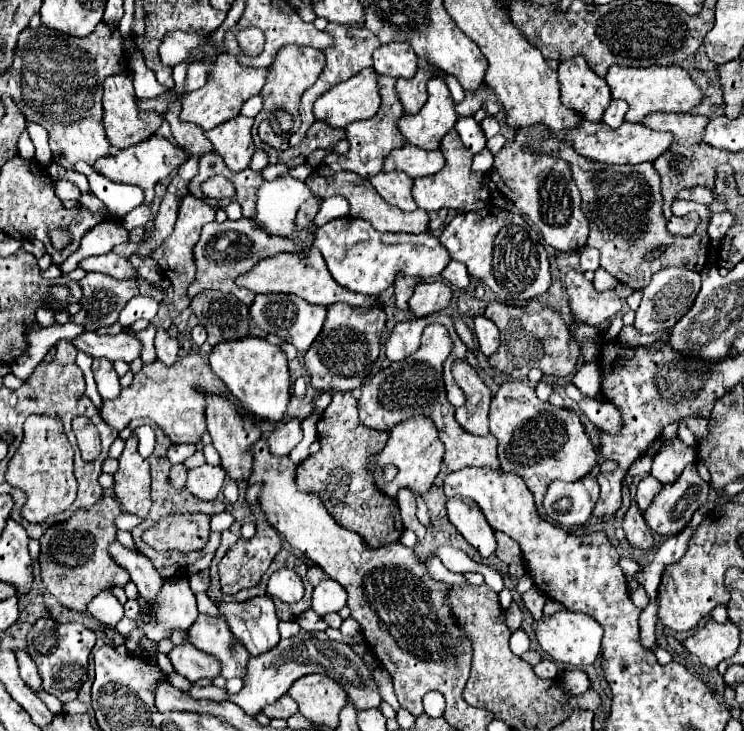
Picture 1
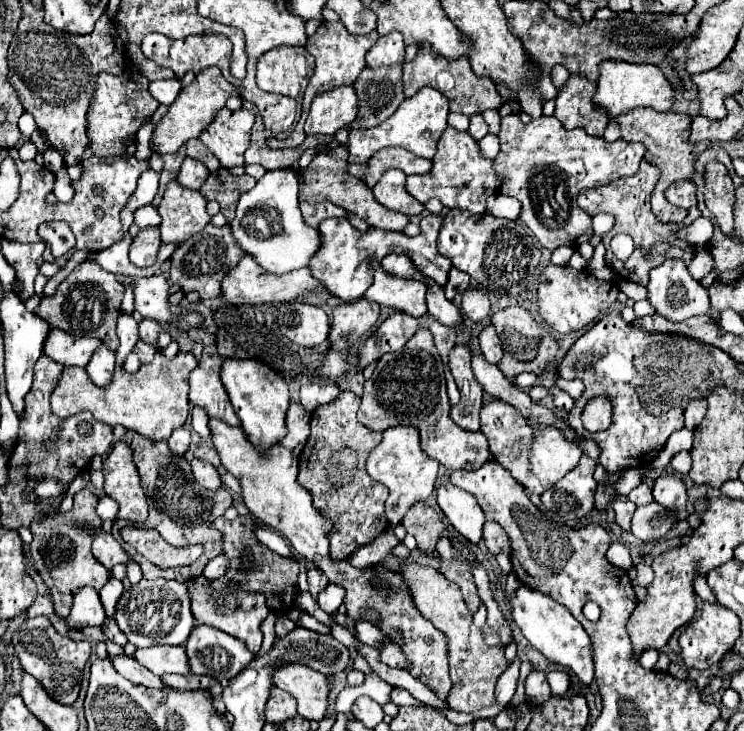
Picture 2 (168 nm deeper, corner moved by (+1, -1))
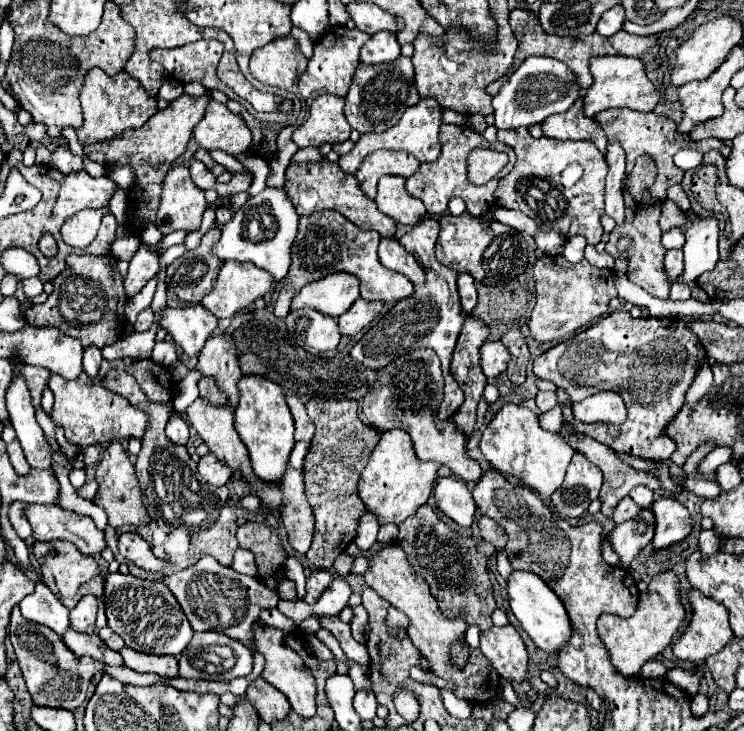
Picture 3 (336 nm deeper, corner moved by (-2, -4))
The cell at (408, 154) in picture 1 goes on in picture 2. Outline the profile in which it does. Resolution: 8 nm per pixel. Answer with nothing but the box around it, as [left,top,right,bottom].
[364,147,432,187]

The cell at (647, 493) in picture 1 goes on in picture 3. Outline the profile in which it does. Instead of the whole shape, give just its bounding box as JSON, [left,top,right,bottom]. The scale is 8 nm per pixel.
[629,488,653,508]

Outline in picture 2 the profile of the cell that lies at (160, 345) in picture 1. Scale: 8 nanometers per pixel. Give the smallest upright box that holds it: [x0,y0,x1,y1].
[138,319,162,345]

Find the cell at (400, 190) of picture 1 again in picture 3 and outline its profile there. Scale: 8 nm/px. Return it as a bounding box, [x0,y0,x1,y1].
[375,176,425,224]

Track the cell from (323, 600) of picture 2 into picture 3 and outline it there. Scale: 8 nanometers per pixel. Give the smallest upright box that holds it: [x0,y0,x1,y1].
[313,576,351,616]

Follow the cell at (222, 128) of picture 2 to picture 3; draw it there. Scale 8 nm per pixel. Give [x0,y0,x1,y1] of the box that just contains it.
[193,98,251,156]

